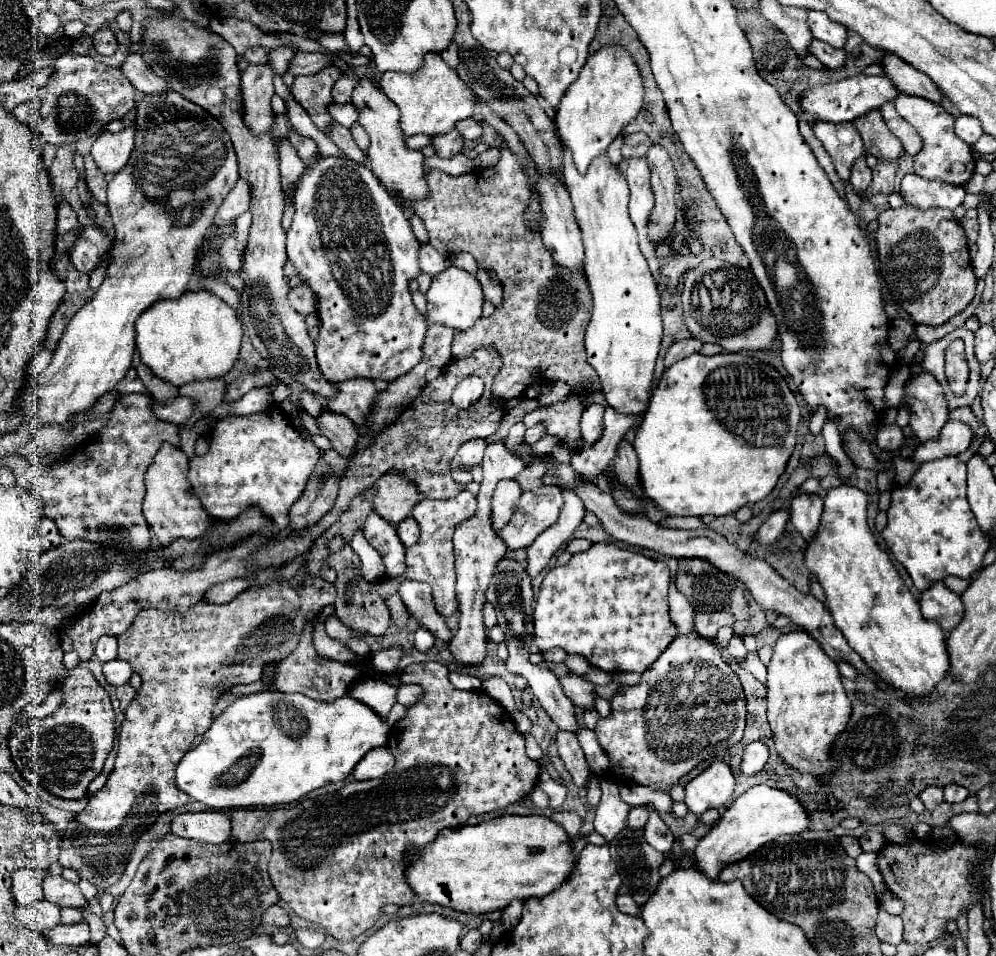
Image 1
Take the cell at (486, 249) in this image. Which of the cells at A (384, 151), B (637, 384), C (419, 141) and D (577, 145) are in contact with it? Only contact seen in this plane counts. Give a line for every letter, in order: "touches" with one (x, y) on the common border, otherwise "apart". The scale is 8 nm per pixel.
A: touches (428, 190)
B: touches (586, 329)
C: apart
D: apart

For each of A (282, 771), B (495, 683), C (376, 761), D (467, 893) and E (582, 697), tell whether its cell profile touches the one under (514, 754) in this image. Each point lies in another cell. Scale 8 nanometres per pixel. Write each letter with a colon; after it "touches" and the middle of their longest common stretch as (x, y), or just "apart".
A: touches (265, 807)
B: touches (496, 701)
C: touches (385, 774)
D: touches (420, 850)
E: apart

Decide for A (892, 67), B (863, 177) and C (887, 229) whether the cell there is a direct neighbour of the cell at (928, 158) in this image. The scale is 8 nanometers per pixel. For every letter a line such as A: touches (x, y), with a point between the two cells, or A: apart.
A: touches (920, 96)
B: apart
C: apart

